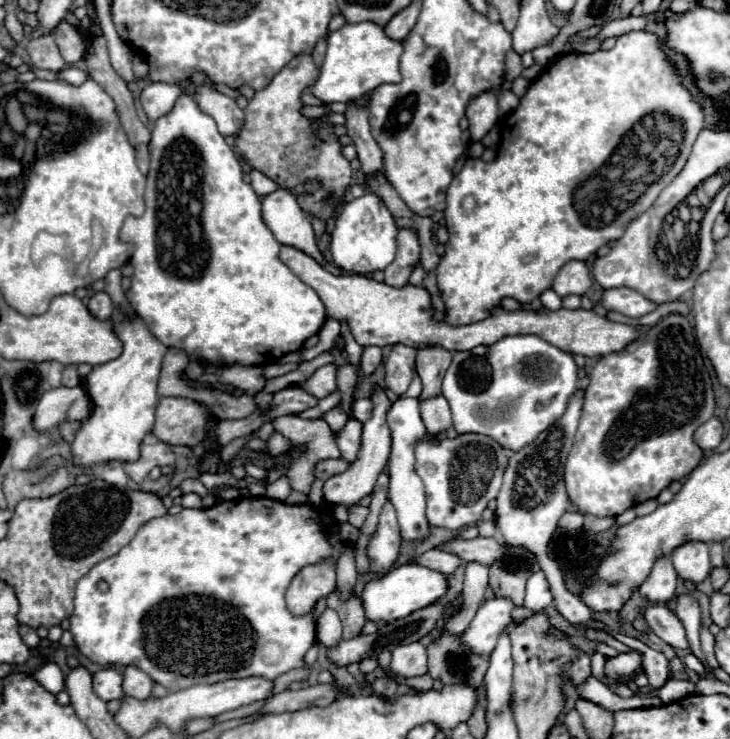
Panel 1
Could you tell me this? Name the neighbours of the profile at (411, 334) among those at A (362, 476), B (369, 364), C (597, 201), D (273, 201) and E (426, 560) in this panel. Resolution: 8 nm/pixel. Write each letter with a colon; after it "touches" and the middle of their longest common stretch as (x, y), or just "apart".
A: apart
B: touches (373, 345)
C: touches (472, 321)
D: touches (305, 253)
E: apart

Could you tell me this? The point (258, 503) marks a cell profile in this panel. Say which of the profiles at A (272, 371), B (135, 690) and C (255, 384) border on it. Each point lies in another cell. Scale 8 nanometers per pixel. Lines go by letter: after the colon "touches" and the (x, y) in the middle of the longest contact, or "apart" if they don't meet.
A: apart
B: touches (141, 670)
C: apart

